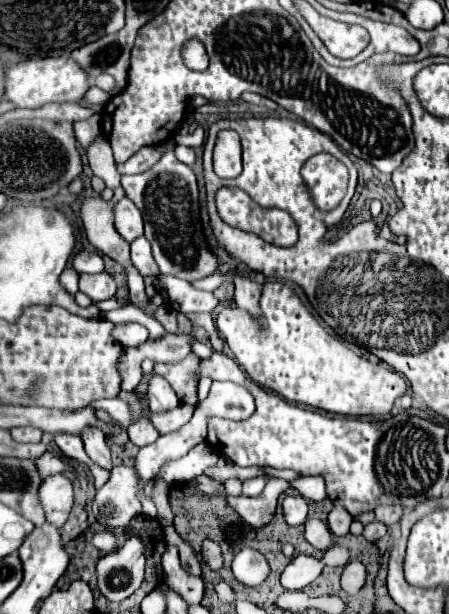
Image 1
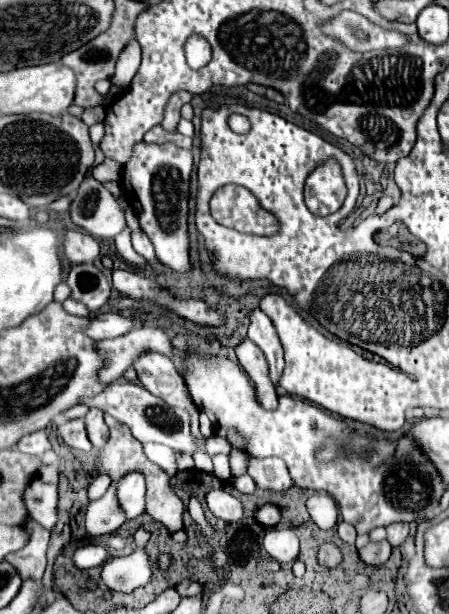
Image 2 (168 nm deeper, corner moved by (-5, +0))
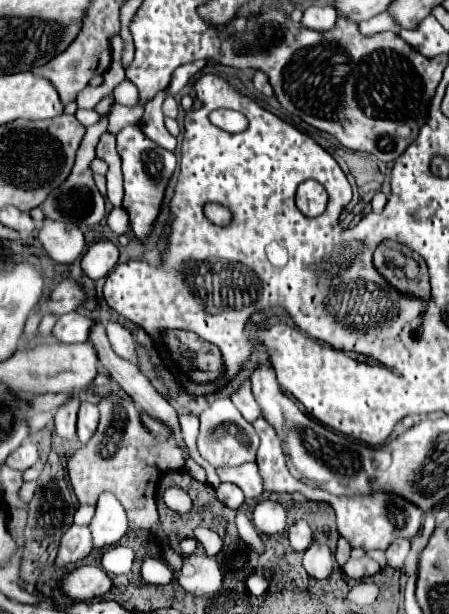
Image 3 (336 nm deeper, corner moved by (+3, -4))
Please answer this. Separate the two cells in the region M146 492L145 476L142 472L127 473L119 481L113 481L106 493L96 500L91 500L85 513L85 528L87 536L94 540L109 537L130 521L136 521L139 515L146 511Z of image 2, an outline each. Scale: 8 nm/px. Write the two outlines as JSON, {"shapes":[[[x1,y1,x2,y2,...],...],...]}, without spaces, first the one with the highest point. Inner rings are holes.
{"shapes":[[[142,472,127,473,127,476,119,479,117,497,129,522,136,521,146,511,146,492,147,486]],[[113,481,106,493,96,500,91,500,85,513,85,528,87,536,94,540,109,537,129,521,121,509,120,500,117,497,119,481]]]}

